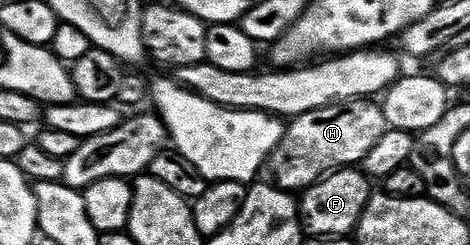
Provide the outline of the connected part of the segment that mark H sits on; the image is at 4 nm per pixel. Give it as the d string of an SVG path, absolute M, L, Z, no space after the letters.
M367 98L338 102L291 119L270 159L275 185L289 192L303 192L321 178L327 178L333 170L355 167L363 163L366 152L389 129L383 105Z

